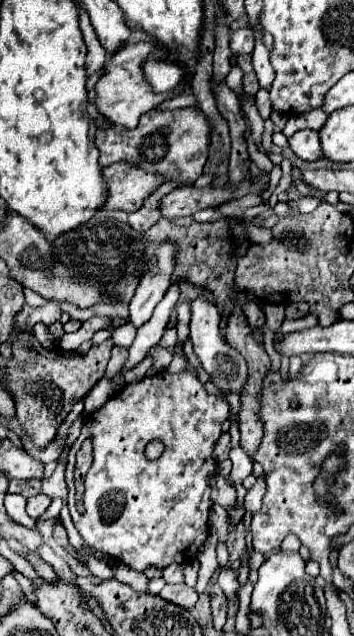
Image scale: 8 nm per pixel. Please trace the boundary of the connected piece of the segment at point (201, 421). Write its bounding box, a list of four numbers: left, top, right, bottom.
[65,370,229,572]

